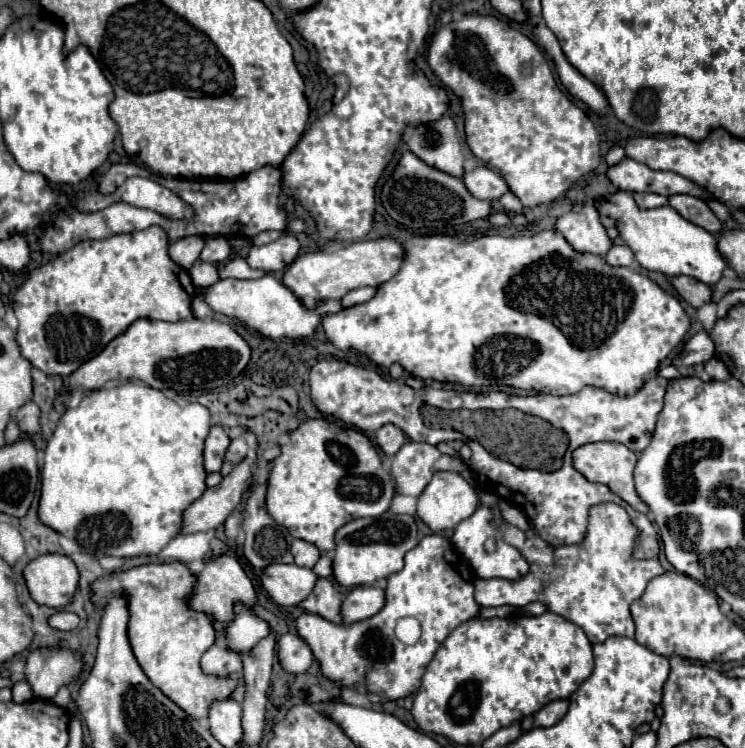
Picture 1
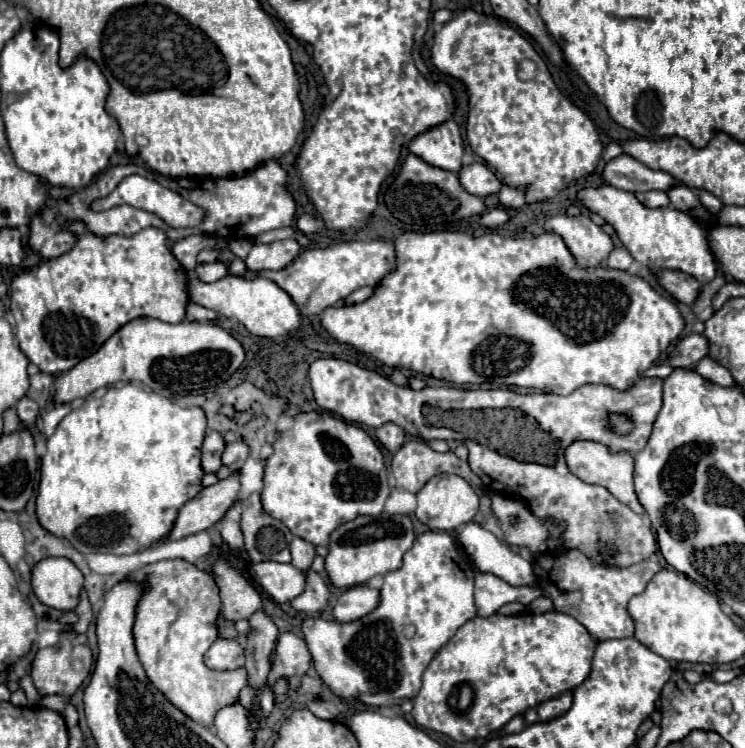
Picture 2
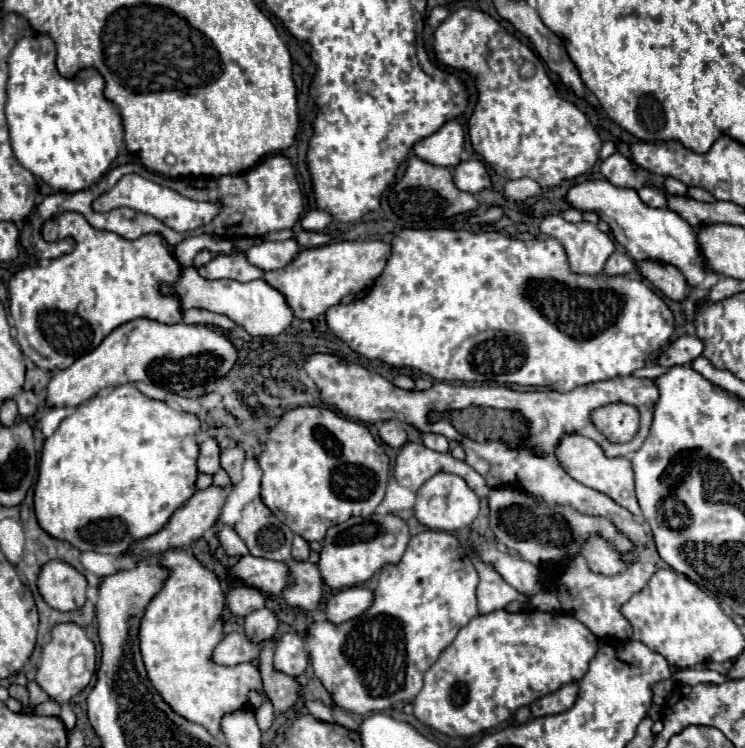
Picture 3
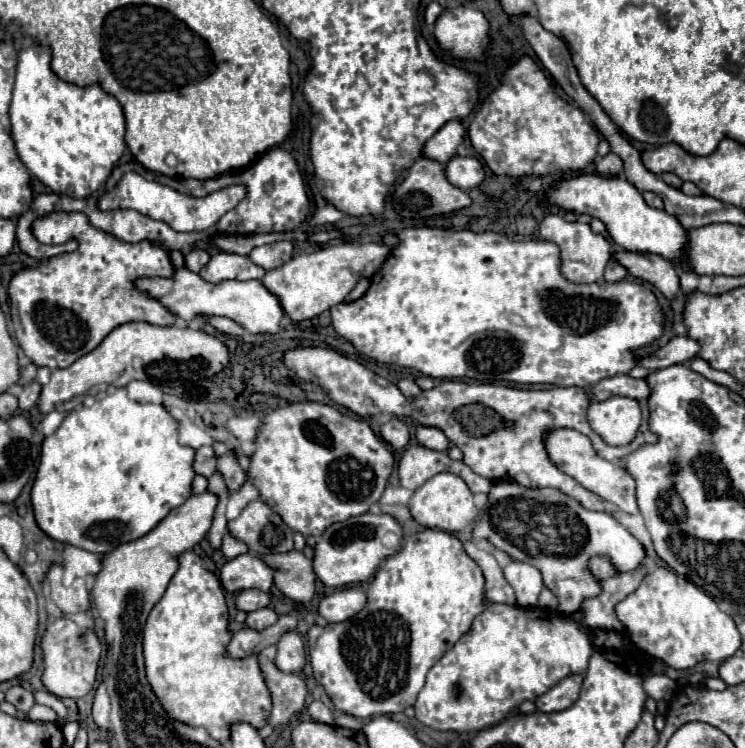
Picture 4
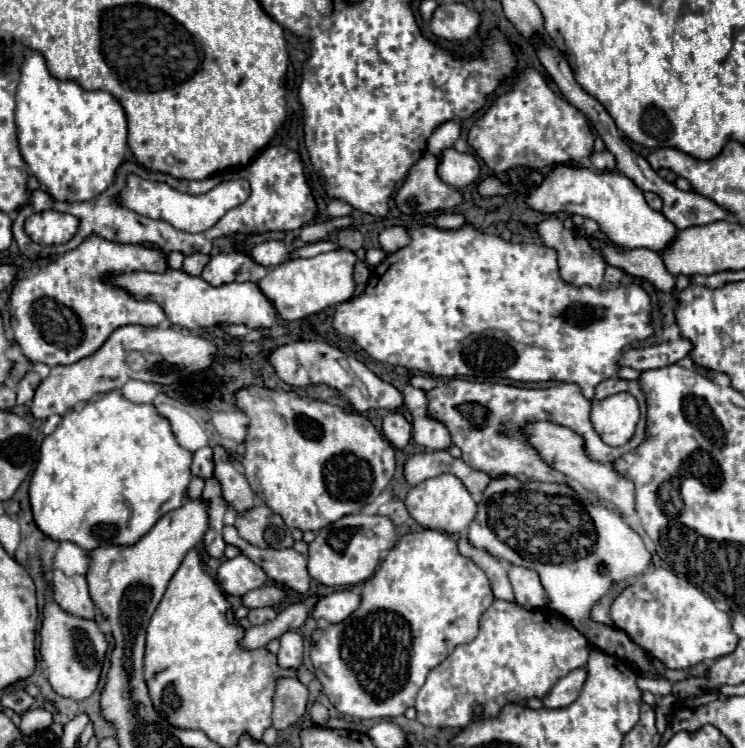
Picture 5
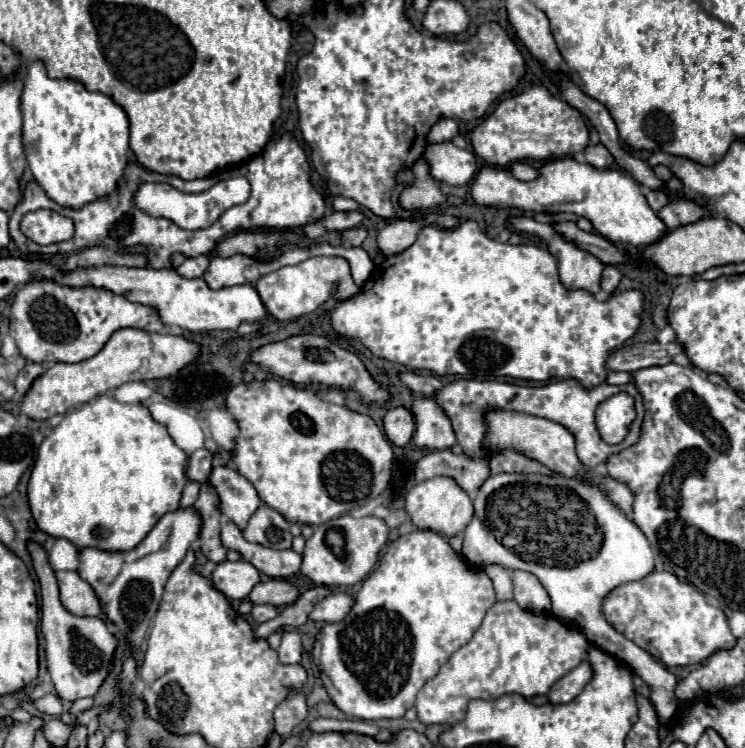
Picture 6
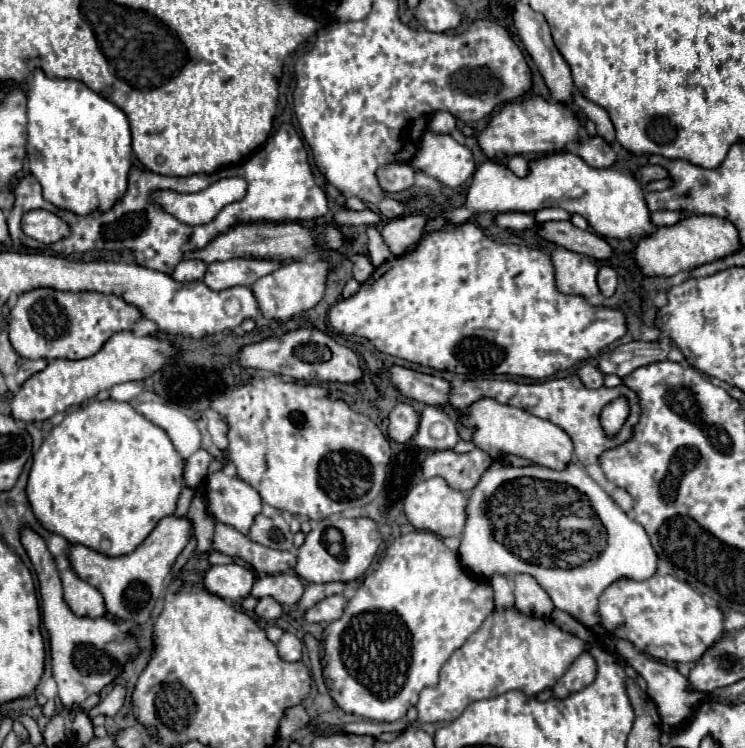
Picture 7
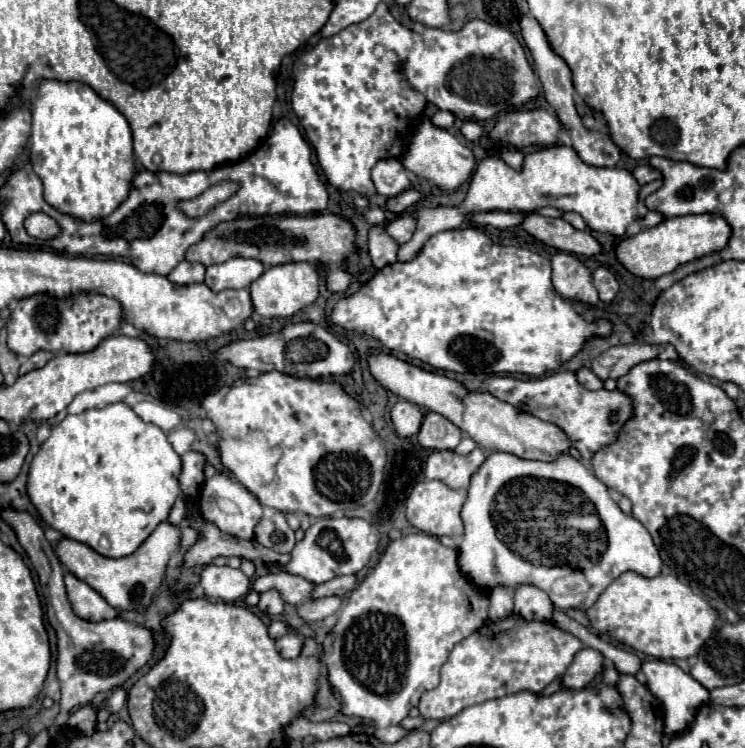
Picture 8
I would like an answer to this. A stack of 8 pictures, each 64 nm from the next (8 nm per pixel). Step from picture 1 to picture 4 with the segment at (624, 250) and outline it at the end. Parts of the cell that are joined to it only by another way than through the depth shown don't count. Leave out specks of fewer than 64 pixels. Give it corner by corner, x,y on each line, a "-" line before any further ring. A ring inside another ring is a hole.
612,258
612,260
606,264
604,280
606,280
606,282
616,282
616,280
622,280
626,274
628,274
628,270
626,270
618,260

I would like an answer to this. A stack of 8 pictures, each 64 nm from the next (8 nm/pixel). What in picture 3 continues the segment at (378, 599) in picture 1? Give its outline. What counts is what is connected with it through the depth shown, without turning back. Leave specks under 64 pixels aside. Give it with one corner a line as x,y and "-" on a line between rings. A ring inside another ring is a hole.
354,586
354,588
340,590
328,600
326,618
334,624
352,620
360,616
362,612
366,612
372,606
372,600
374,600
374,592
366,586

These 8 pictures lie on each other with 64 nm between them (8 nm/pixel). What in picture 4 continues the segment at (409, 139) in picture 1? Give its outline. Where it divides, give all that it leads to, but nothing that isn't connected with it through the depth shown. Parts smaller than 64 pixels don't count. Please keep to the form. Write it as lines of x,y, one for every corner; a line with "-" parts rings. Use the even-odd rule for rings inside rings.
450,120
436,132
422,148
422,156
436,160
440,164
448,164
456,156
456,148
464,138
464,128
458,120

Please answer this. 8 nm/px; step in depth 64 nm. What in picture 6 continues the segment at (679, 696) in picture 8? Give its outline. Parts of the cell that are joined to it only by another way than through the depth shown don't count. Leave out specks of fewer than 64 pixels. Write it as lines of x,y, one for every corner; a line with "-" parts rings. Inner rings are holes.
494,474
490,476
478,490
474,500
474,518
464,532
464,556
470,564
500,564
512,570
526,570
538,576
540,584
546,588
552,600
552,612
574,624
592,646
620,658
626,662
652,690
652,704
660,716
662,724
670,724
680,708
680,700
674,696
674,688
678,680
670,674
658,660
654,660
646,650
636,646
624,634
616,632
602,618
602,598
614,590
616,586
632,580
642,580
654,570
654,554
642,530
630,522
616,506
612,506
606,496
592,484
586,484
576,478
566,476
542,476
542,474

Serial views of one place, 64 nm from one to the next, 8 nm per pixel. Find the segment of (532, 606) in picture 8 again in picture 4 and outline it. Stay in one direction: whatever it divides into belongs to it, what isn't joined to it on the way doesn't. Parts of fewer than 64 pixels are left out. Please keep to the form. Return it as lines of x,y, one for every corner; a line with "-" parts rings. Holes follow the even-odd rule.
510,560
504,568
504,578
514,588
518,596
518,606
532,608
538,602
538,594
542,590
542,574
532,564
524,564
518,560

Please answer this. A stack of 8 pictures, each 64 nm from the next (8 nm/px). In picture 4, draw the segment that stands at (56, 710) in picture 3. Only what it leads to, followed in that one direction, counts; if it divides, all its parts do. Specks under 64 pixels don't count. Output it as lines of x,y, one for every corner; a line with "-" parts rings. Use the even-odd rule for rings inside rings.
34,704
32,710
28,712
28,720
42,720
42,722
56,722
56,712
48,706

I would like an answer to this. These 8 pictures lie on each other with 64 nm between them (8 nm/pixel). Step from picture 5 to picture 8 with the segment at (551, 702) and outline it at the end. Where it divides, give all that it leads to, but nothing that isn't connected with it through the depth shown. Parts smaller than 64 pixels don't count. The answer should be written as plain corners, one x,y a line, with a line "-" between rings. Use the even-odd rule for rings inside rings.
582,648
574,656
574,662
566,670
566,674
562,676
562,688
580,690
590,686
594,678
602,672
602,662
604,662
604,656
598,650

